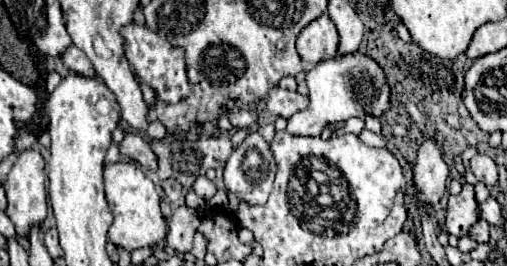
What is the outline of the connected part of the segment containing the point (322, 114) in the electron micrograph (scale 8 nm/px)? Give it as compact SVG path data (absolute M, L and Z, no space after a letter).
M359 51L337 55L333 59L317 63L313 69L307 71L307 87L309 107L305 111L295 113L287 125L287 131L293 135L317 137L325 127L333 123L347 121L349 117L381 117L391 109L391 87L387 83L385 71L375 59Z

